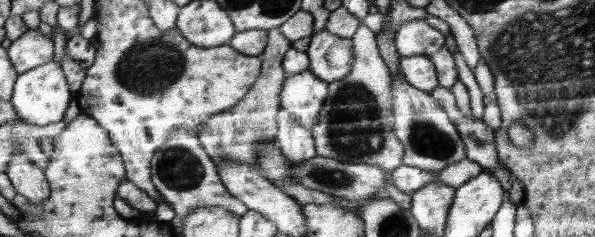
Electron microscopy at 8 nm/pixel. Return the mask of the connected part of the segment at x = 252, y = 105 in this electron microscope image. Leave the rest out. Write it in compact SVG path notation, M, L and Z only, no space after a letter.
M280 27L267 30L268 41L264 51L259 55L261 60L261 75L249 89L248 95L225 112L210 116L204 123L204 128L197 133L199 142L207 151L214 163L222 160L242 162L255 168L257 163L257 141L275 141L279 124L277 115L280 111L279 93L287 73L284 71L283 55L291 48L291 41L286 39Z

